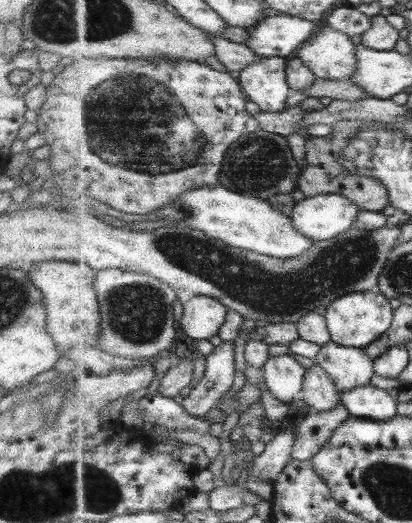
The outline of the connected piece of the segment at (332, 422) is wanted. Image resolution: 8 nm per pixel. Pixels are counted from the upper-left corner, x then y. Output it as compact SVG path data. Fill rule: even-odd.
M343 404L328 412L310 411L308 416L296 426L297 441L291 460L314 458L349 416L348 409Z

